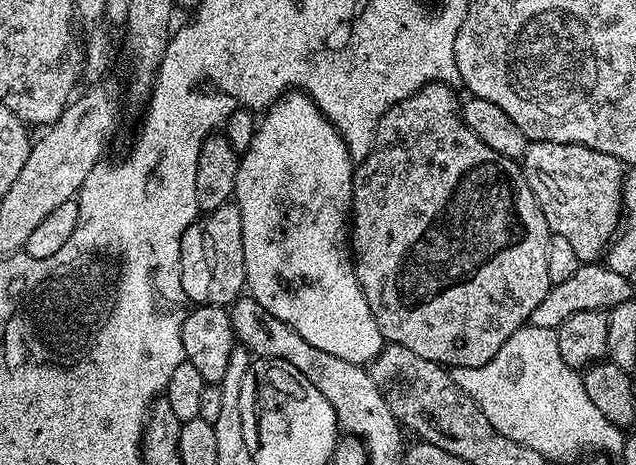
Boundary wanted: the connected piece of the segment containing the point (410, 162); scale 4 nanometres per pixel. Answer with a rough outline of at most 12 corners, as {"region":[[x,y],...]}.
{"region":[[449,83],[381,117],[349,246],[387,343],[480,367],[553,284]]}

